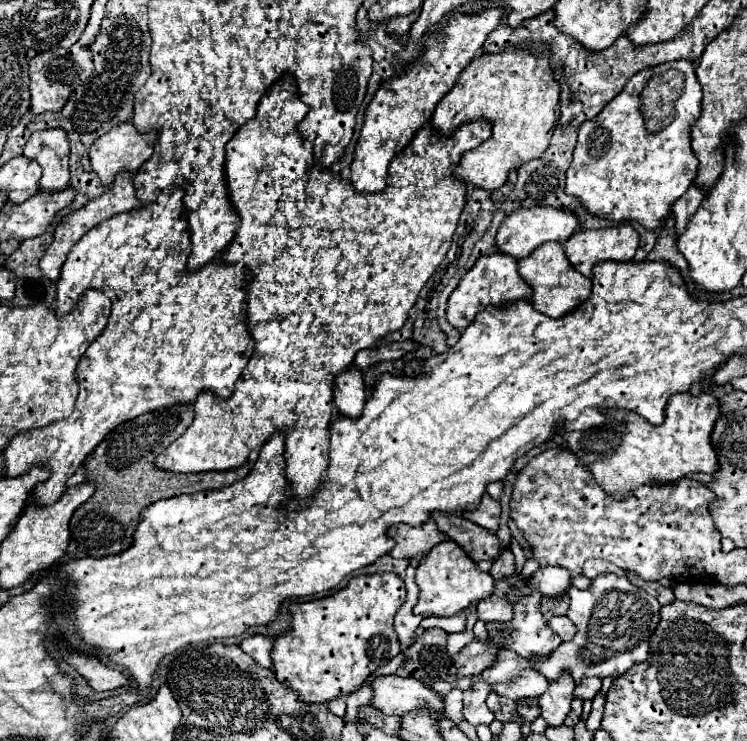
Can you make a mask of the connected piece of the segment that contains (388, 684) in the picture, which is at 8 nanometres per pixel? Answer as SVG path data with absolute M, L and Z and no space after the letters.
M386 675L372 683L372 707L386 715L404 715L410 711L430 713L436 719L444 717L444 699L422 681L412 677Z

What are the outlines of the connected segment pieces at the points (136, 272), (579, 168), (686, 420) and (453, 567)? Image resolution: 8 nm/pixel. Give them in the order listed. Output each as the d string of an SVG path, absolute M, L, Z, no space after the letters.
M168 187L158 199L130 213L120 213L92 227L72 249L62 265L62 275L56 283L56 315L70 313L88 289L108 291L112 289L112 313L104 333L90 343L76 367L78 397L74 411L40 431L28 431L28 435L16 435L4 451L4 475L16 477L28 473L32 467L46 465L50 479L38 483L32 491L32 501L38 505L52 505L64 493L64 483L76 473L86 455L118 425L136 419L138 415L168 409L174 405L188 405L196 401L202 391L210 391L220 399L228 399L234 393L234 383L246 367L254 341L244 327L244 283L252 277L240 265L208 263L206 267L190 273L186 259L192 251L190 233L186 223L186 207L182 203L184 191Z
M678 59L636 73L604 111L580 125L574 159L566 171L566 193L580 199L590 215L608 215L612 221L638 221L650 231L660 229L672 215L674 203L688 191L698 173L698 159L692 151L690 133L700 111L702 89L692 61Z
M690 393L672 395L662 425L650 425L634 413L624 411L610 411L608 415L614 419L614 425L610 427L606 425L576 433L560 431L560 435L568 443L568 449L580 455L600 487L614 499L628 499L634 489L642 485L668 483L690 473L714 475L720 469L718 455L710 441L712 429L720 417L720 403L708 393L696 397Z
M450 539L432 547L432 551L424 557L424 563L420 563L416 569L416 583L420 587L418 603L414 607L416 615L452 617L458 611L466 609L470 603L478 603L490 597L494 591L492 575L480 571L476 563L472 563L468 555Z

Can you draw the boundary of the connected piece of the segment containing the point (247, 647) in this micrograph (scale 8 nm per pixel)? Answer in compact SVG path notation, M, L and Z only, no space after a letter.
M254 635L254 637L248 637L242 641L240 649L244 653L248 653L260 667L270 667L272 665L272 659L270 659L270 653L272 653L272 645L274 641L264 637L264 635Z

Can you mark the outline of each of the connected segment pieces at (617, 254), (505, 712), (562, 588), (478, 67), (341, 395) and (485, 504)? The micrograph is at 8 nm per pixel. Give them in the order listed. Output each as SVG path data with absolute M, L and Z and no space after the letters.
M630 225L578 229L566 241L564 251L574 269L590 279L594 265L600 261L630 261L638 249L638 239L640 235Z
M502 699L502 709L500 709L500 713L496 715L502 723L508 723L508 721L514 721L516 717L518 717L518 713L516 713L516 705L514 705L514 701L512 699Z
M544 567L530 577L528 589L538 591L542 597L558 599L572 589L572 577L562 567Z
M508 49L498 55L482 53L476 59L472 59L472 63L466 67L466 71L460 75L460 79L452 87L452 91L438 103L438 107L432 115L432 121L430 121L432 129L444 137L450 137L460 125L470 123L470 121L486 119L492 125L492 137L462 157L462 163L458 165L454 177L458 181L462 181L464 185L490 189L490 191L500 189L506 183L508 173L512 169L522 167L524 163L528 163L532 159L538 159L548 149L552 133L554 133L554 129L558 125L558 117L560 117L558 95L560 95L560 85L554 81L546 53L532 55L532 53Z
M356 367L342 371L334 379L334 403L342 417L358 419L362 415L366 403L366 387L362 373L356 371Z
M484 493L478 509L470 511L470 513L464 513L466 519L474 521L476 525L488 529L488 531L496 531L498 529L498 523L500 523L500 501L492 499L488 493Z

